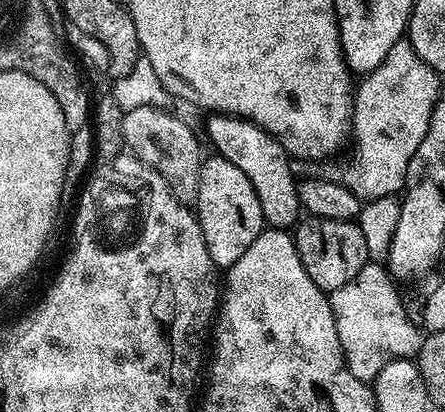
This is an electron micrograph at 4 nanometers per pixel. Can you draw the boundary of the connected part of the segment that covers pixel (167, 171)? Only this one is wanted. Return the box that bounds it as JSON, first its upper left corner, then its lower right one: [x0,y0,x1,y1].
[122,108,200,207]

